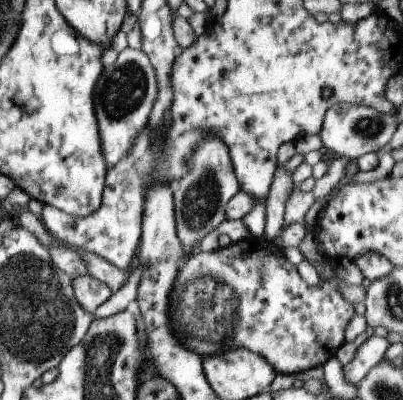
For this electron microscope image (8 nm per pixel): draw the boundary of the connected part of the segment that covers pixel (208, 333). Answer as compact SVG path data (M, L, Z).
M249 236L247 239L237 243L231 243L223 249L218 248L212 253L194 253L188 257L188 261L183 261L178 269L177 280L174 281L173 290L169 296L169 314L170 332L177 338L185 349L193 350L201 359L204 357L214 357L215 354L227 353L229 345L236 346L237 349L248 349L251 353L260 354L270 365L274 367L276 373L284 373L285 375L298 374L300 371L324 365L328 360L336 359L336 352L345 343L344 331L354 316L354 303L346 301L342 297L342 293L338 291L336 281L324 281L320 279L318 285L310 287L304 279L298 274L296 266L286 260L283 250L274 242L266 241L263 237L258 238Z

